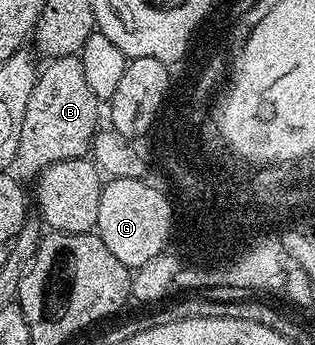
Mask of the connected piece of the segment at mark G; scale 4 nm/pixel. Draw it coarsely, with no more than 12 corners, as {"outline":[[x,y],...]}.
{"outline":[[135,178],[103,187],[96,232],[138,270],[163,255],[166,195]]}

